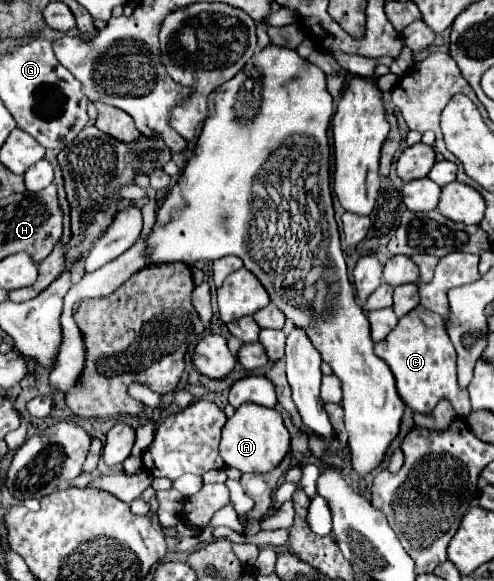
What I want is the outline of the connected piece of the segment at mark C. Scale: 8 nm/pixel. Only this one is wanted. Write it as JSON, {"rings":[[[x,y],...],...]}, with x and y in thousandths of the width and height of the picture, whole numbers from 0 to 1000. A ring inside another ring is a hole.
{"rings":[[[856,527],[836,530],[828,540],[808,547],[804,561],[775,589],[759,592],[759,609],[771,613],[791,633],[804,654],[804,675],[836,709],[868,713],[889,688],[905,685],[913,688],[929,716],[953,713],[949,678],[925,664],[925,640],[921,640],[925,609],[905,578],[901,551],[889,540],[877,540]]]}

